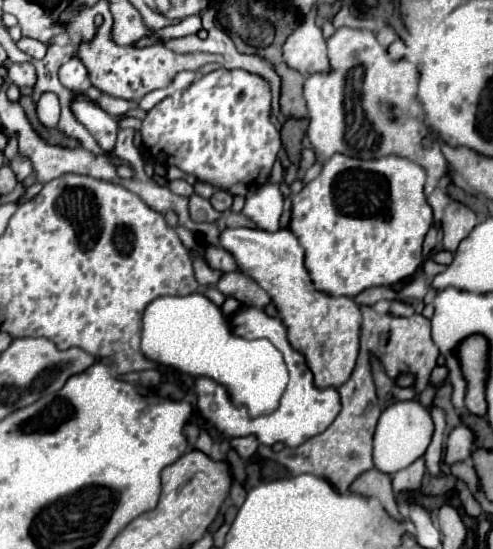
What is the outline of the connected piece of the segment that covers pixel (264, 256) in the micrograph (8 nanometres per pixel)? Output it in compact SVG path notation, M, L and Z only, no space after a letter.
M225 228L221 232L221 246L235 256L239 270L253 278L271 296L281 322L287 326L291 346L305 356L305 362L313 372L315 386L343 386L353 374L359 356L361 310L353 298L331 296L315 288L305 268L305 250L289 228L277 232Z

